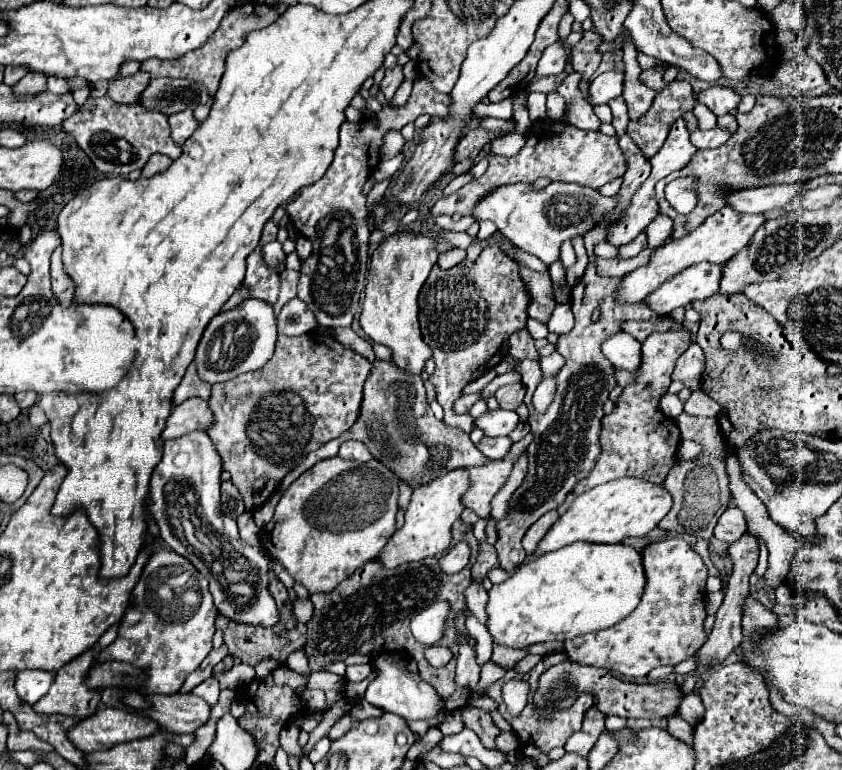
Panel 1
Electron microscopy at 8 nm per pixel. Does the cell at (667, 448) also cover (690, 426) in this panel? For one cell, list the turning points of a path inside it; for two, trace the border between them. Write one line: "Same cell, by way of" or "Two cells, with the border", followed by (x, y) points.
Two cells, with the border (675, 419), (675, 421), (678, 424), (679, 430), (681, 431), (682, 439)

